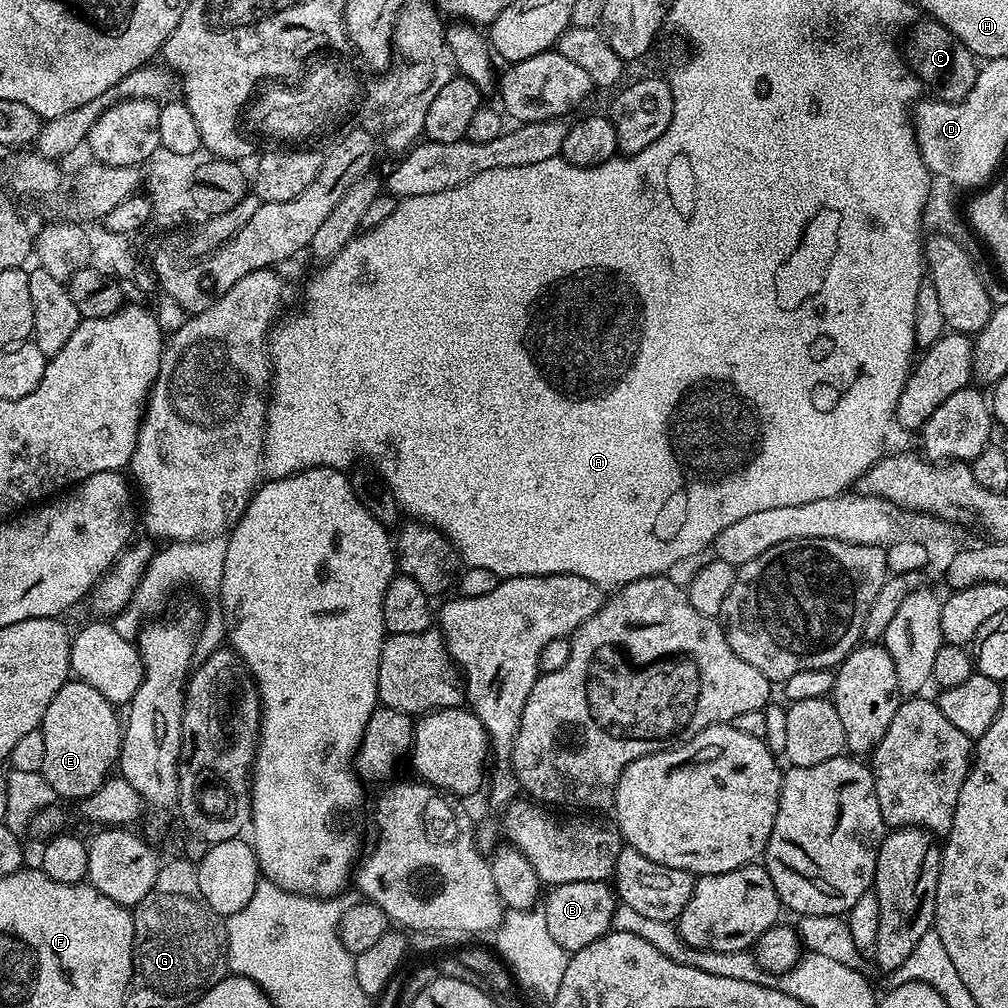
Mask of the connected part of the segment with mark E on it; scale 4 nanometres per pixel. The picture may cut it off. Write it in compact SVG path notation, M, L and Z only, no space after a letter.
M69 678L50 698L50 706L46 706L46 714L42 718L39 729L46 742L46 754L38 761L38 771L45 776L46 782L56 791L61 801L73 800L79 802L94 794L103 786L104 781L113 775L120 759L120 745L122 743L122 720L116 717L117 709L107 701L92 686L84 680Z

